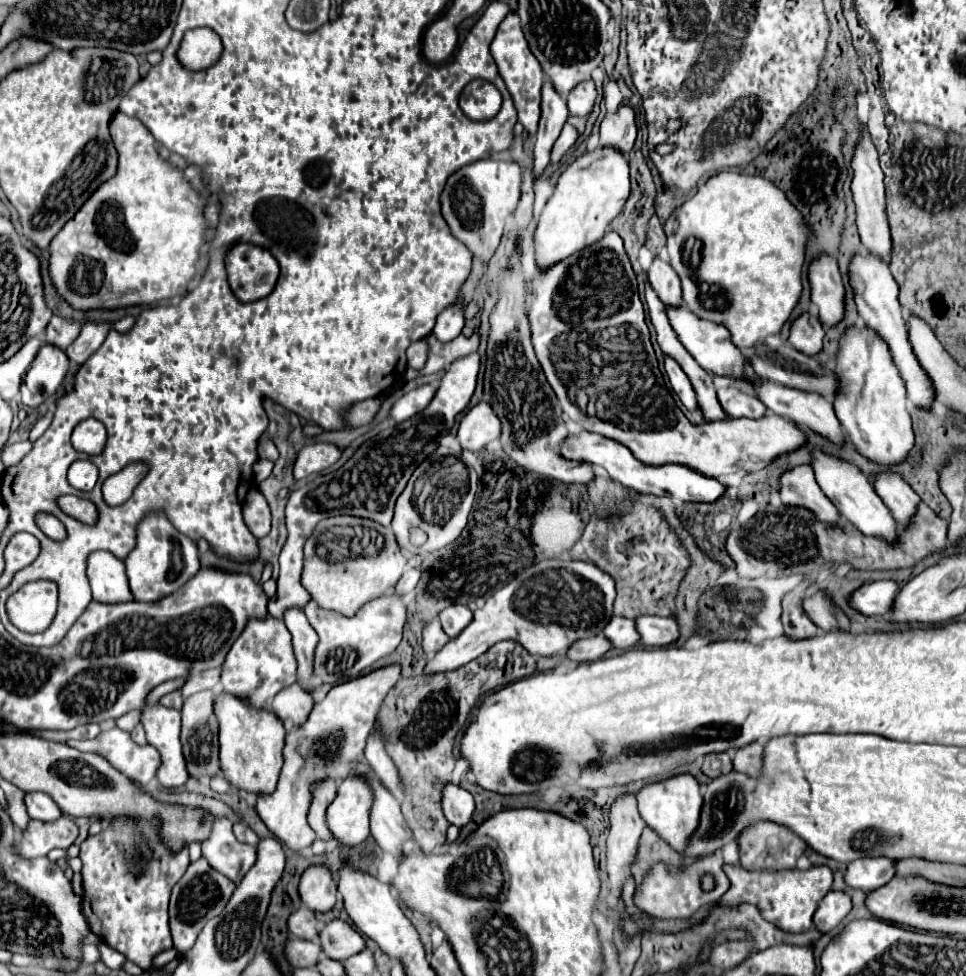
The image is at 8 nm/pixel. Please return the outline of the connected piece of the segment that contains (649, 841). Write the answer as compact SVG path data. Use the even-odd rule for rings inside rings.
M646 827L640 835L636 861L630 865L634 871L636 883L642 881L648 867L652 867L652 863L656 863L656 861L666 861L670 867L676 867L680 861L680 855L664 839L660 839L660 835L654 829Z

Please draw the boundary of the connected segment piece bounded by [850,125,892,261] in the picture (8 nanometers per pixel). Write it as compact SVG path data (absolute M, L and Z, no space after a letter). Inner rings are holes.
M866 125L862 127L860 139L854 145L854 153L852 153L852 159L850 159L850 169L854 173L850 189L852 189L852 197L854 197L854 205L856 205L856 225L858 225L858 231L860 231L862 245L864 245L864 249L876 251L876 255L884 255L884 259L890 261L892 245L890 245L888 219L884 217L884 209L886 209L884 181L882 181L884 179L884 173L880 169L878 153L876 153L876 147L874 147L874 143L870 139L870 133L868 133L868 127Z

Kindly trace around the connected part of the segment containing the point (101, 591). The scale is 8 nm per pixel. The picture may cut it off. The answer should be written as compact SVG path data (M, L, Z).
M96 551L88 557L88 579L92 587L92 599L98 603L134 601L124 563L106 551Z

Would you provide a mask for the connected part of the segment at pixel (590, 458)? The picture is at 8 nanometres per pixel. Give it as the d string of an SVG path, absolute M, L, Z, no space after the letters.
M580 431L574 435L568 435L562 445L560 445L560 455L564 459L574 459L574 461L584 461L584 463L592 463L592 465L600 465L608 471L608 475L636 491L636 493L654 493L654 495L668 495L668 497L678 497L682 501L694 501L694 503L714 503L716 499L720 499L726 491L724 485L720 485L718 481L704 477L684 465L664 465L664 467L648 467L644 463L640 463L624 445L612 441L612 439L604 439L602 435L596 433L588 433L588 431Z

